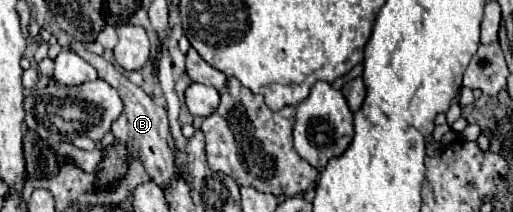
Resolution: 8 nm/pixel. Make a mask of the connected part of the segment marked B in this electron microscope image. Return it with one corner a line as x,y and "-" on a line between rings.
71,42
71,48
85,58
91,66
95,66
95,70
99,72
99,78
111,82
111,86
115,86
125,102
125,110
123,114
113,122
113,136
123,142
127,146
127,152
131,158
139,160
145,170
149,172
151,180
155,180
159,186
165,186
173,176
175,176
175,162
173,162
173,150
169,146
169,120
167,120
167,112
163,106
157,106
151,96
147,96
139,86
131,84
121,72
115,70
115,66
111,62
107,62
105,58
91,54
81,42

